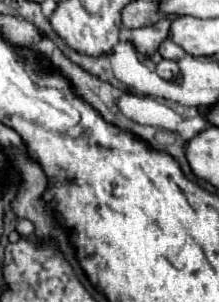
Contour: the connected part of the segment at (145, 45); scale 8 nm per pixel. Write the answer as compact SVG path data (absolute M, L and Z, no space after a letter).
M161 18L159 22L151 24L151 26L145 26L145 28L133 28L129 30L131 36L129 36L129 42L135 46L137 52L141 52L143 56L153 56L159 48L159 44L169 36L169 26L171 26L171 20L167 18Z

